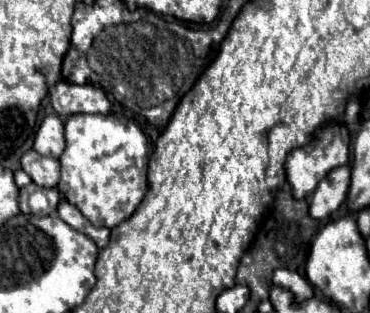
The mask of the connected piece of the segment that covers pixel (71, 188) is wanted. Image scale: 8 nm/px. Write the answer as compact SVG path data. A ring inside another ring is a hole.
M117 113L105 115L71 115L65 123L65 141L67 147L61 161L61 181L57 185L63 199L75 205L95 227L115 227L125 221L141 203L147 191L147 137L143 131L129 119Z

